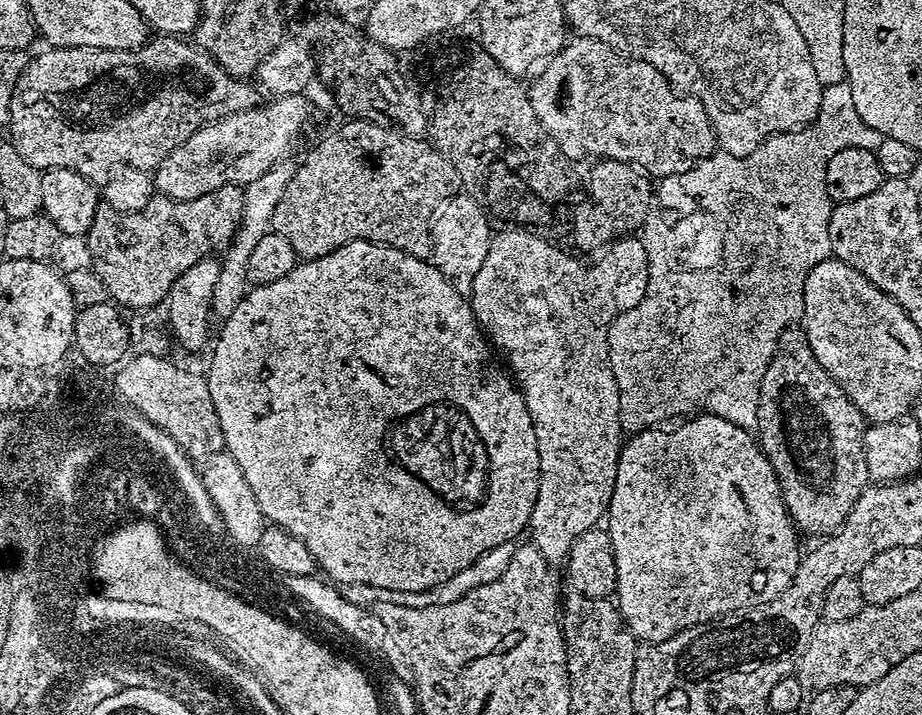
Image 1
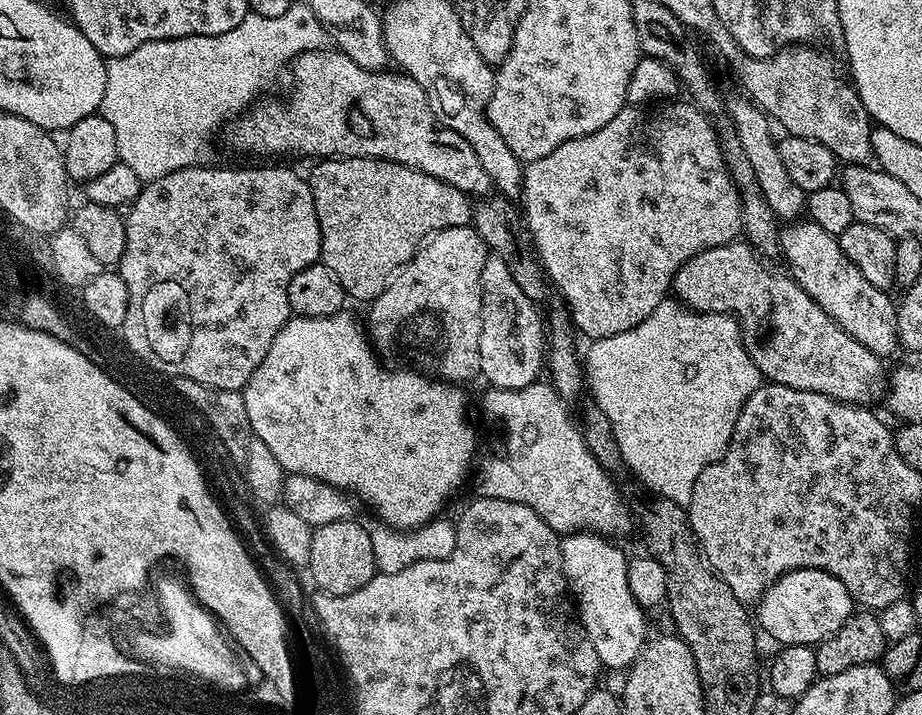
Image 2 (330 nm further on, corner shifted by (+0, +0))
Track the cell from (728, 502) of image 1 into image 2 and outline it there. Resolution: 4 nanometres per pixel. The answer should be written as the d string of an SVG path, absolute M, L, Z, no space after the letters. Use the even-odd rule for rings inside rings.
M799 568L793 572L782 574L776 581L759 593L760 605L754 608L754 616L758 621L758 628L772 640L777 640L777 645L785 644L821 644L827 636L832 636L847 620L852 617L854 601L852 595L829 572L817 568Z

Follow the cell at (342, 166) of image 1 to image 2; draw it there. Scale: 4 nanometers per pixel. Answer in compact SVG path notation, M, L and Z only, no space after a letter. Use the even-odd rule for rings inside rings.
M372 156L324 158L312 168L310 183L320 227L320 260L342 282L345 293L356 300L371 302L388 285L392 273L412 259L418 246L434 230L473 223L473 201L468 193L416 168L376 160Z

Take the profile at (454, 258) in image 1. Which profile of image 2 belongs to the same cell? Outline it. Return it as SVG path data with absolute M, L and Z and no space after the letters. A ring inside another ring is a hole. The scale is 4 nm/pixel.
M450 226L442 230L434 230L428 237L418 246L416 253L412 255L412 259L401 264L395 272L392 273L388 285L382 290L382 294L378 294L375 300L371 301L368 312L368 320L366 319L366 331L370 337L371 343L377 349L392 348L397 344L400 348L405 348L414 359L417 365L423 366L433 377L449 382L465 382L472 375L480 372L480 343L482 342L482 266L486 266L486 258L490 255L490 251L486 242L476 232L472 226Z

